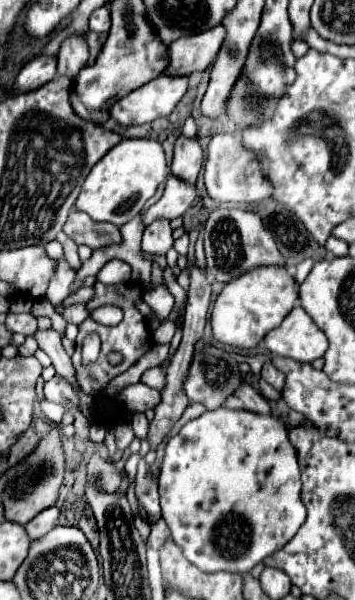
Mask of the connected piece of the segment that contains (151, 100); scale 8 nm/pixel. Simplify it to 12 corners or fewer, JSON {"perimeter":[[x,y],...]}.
{"perimeter":[[161,74],[115,102],[121,126],[169,116],[187,78]]}

